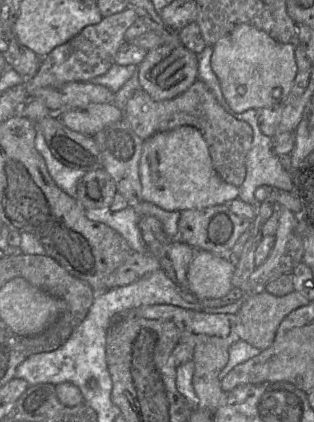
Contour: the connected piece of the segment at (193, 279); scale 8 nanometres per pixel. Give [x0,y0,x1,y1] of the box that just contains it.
[187,251,235,299]

